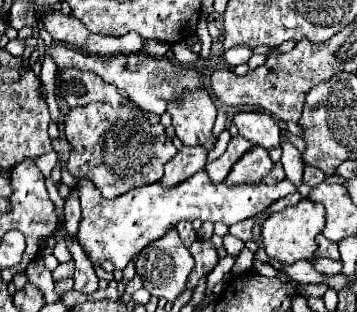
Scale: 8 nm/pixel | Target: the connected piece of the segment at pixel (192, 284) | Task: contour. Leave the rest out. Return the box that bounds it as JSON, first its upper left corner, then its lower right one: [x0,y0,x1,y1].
[185,239,219,291]

